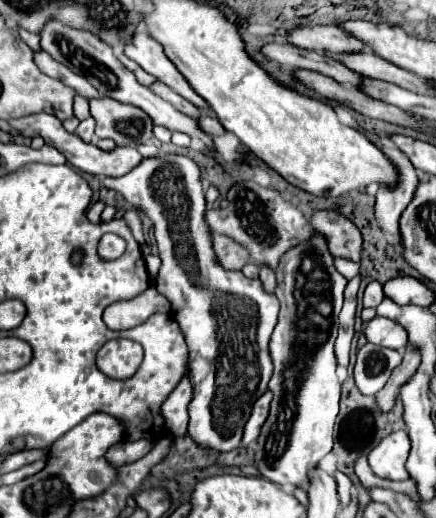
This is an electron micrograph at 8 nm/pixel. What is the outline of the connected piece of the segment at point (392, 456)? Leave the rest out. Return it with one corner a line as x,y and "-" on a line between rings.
405,430
393,432
383,438
369,454
367,462
371,470
385,480
407,480
409,474
405,472
405,460
409,454
409,436

